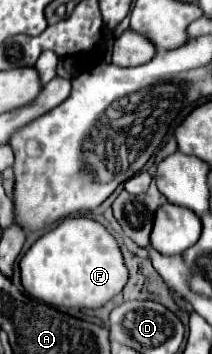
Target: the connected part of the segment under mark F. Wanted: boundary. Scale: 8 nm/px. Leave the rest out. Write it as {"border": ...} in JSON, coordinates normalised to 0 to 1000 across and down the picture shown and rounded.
{"border":[[[311,613],[274,641],[198,664],[94,737],[104,805],[160,845],[245,867],[462,873],[547,839],[604,799],[547,675],[491,636],[415,613]]]}

